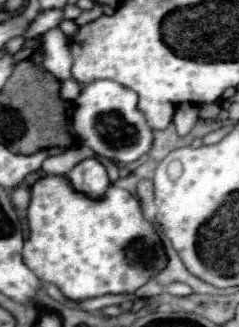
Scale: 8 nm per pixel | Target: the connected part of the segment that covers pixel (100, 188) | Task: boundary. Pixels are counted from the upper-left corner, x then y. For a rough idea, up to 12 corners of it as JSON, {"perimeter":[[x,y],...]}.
{"perimeter":[[96,158],[82,160],[66,174],[76,192],[102,200],[110,186]]}

